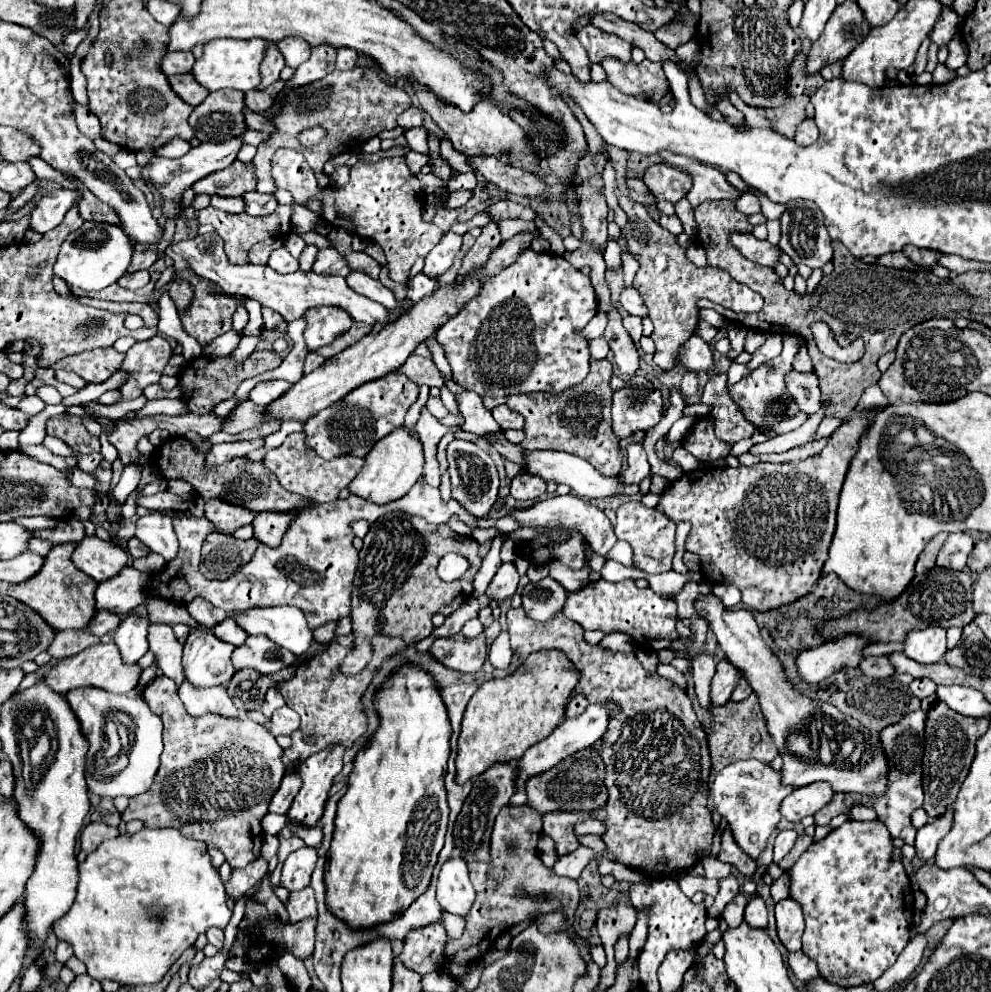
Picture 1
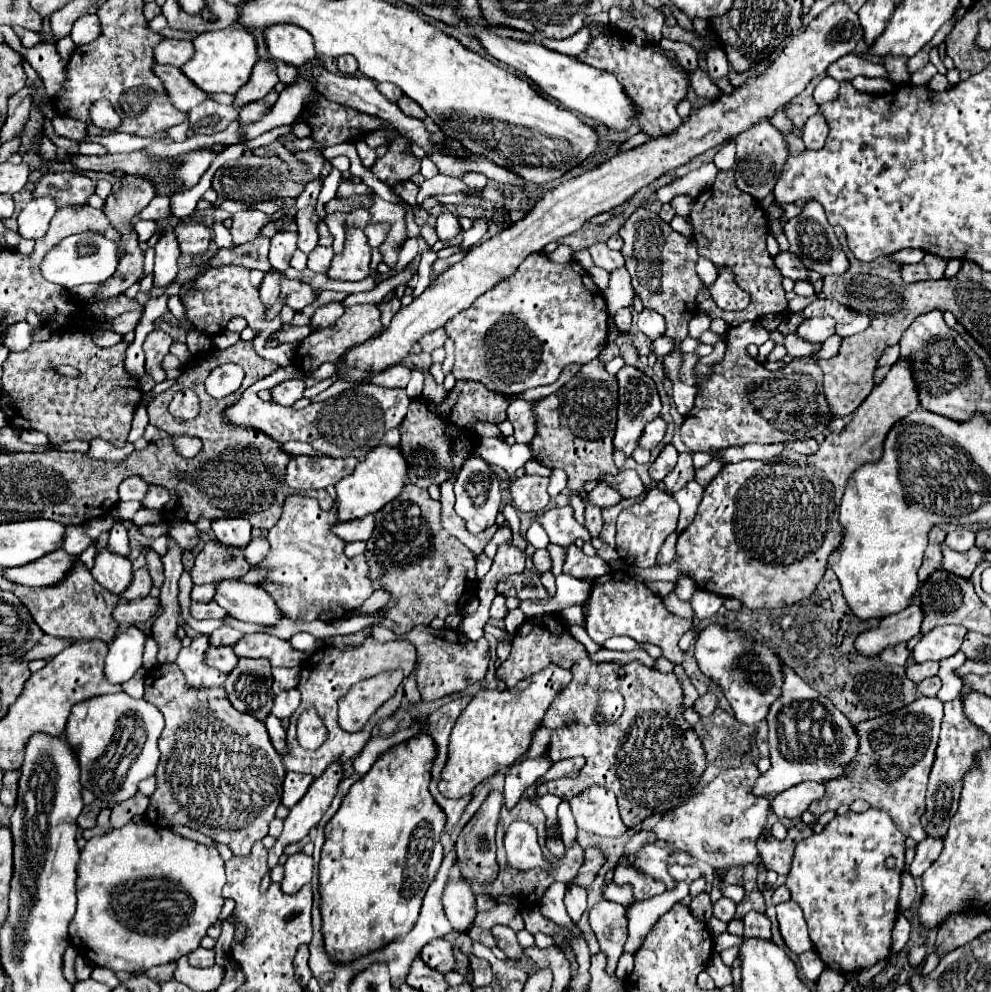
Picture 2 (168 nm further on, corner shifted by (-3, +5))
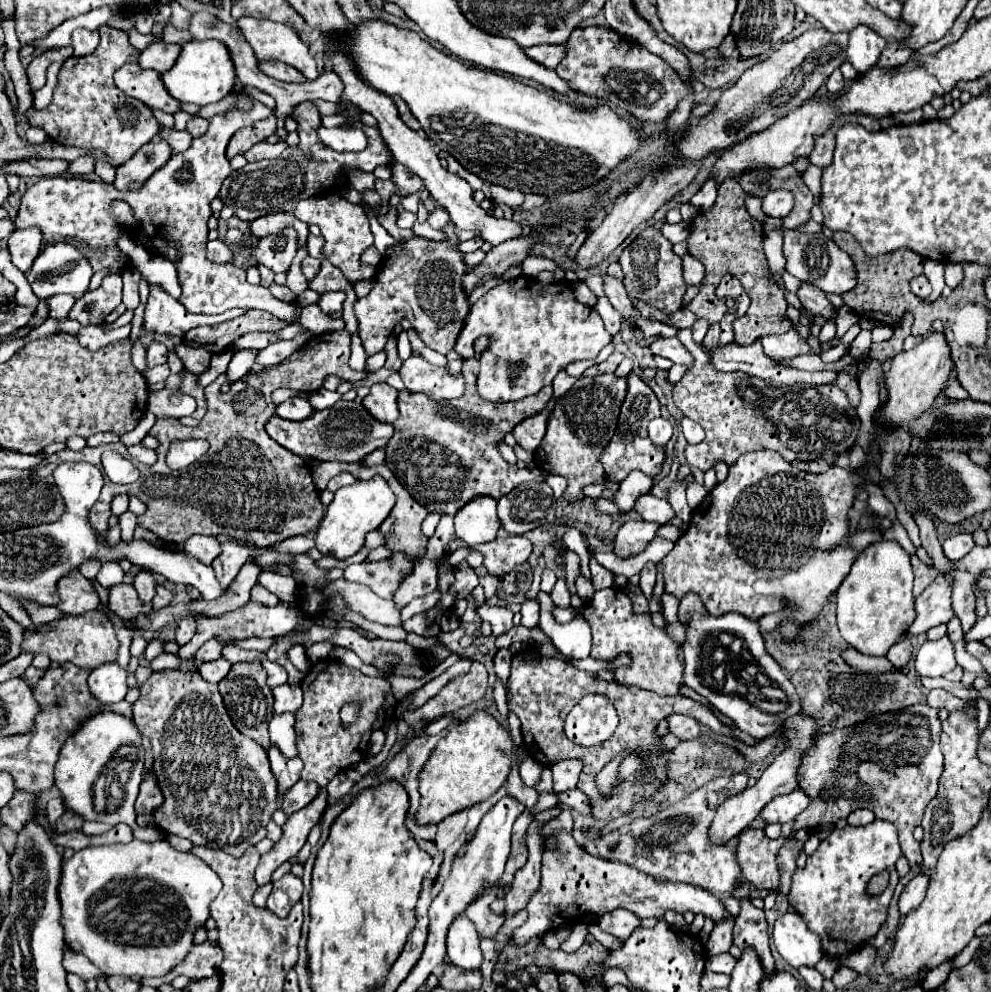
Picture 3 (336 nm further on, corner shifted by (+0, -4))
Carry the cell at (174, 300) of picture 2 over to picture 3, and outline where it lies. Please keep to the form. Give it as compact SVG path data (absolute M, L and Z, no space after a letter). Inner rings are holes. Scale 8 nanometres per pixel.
M125 230L122 231L122 237L120 237L118 245L122 247L124 253L134 255L132 265L140 271L140 277L144 281L148 281L148 285L162 287L174 299L180 297L180 285L178 285L178 277L176 277L176 267L168 259L152 257L144 247L134 245Z

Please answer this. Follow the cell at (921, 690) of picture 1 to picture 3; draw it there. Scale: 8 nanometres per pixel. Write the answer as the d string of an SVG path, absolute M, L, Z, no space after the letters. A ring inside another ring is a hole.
M934 689L928 695L928 705L930 707L934 707L934 709L948 709L950 713L952 711L960 711L960 707L964 707L964 703L966 703L964 699L958 699L958 697L950 695L944 689Z

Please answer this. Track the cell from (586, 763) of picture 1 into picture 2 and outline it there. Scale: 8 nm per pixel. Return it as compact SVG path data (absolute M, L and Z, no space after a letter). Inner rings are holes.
M573 758L559 760L559 762L555 762L555 764L551 766L551 770L549 770L541 780L543 780L543 782L549 782L549 780L565 778L565 776L567 776L567 778L577 778L583 766L585 766L585 760L583 760L583 758L581 758L581 760L575 760L575 762L573 762Z

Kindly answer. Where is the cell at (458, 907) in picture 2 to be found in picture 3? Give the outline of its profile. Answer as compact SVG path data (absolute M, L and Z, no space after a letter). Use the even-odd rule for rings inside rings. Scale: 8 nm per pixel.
M460 915L448 931L448 961L460 971L480 971L482 965L480 937L474 923Z

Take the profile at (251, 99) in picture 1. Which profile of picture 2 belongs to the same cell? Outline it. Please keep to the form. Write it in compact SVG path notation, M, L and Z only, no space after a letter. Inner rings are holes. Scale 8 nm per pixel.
M271 90L271 92L267 94L267 98L263 98L263 102L251 102L251 104L239 108L239 120L241 120L241 122L253 122L253 120L261 118L261 116L265 114L265 110L277 100L277 96L279 96L279 94L277 94L275 90Z

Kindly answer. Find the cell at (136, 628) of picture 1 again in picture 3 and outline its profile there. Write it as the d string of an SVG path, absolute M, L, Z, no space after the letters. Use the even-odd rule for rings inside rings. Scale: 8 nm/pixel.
M106 663L90 673L88 687L100 703L118 703L128 691L126 671L120 669L118 663Z

